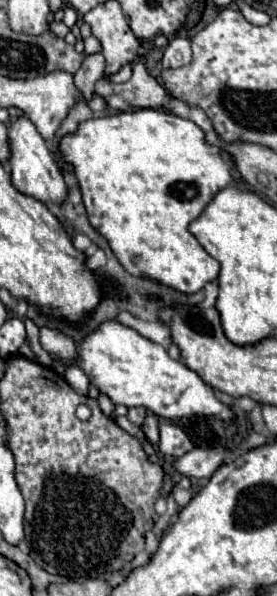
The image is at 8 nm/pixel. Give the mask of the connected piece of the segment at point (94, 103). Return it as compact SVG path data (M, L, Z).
M93 95L93 97L87 101L87 105L89 105L89 109L91 109L93 113L97 113L97 115L103 115L103 113L109 111L107 101L105 101L103 97L99 97L99 95Z

